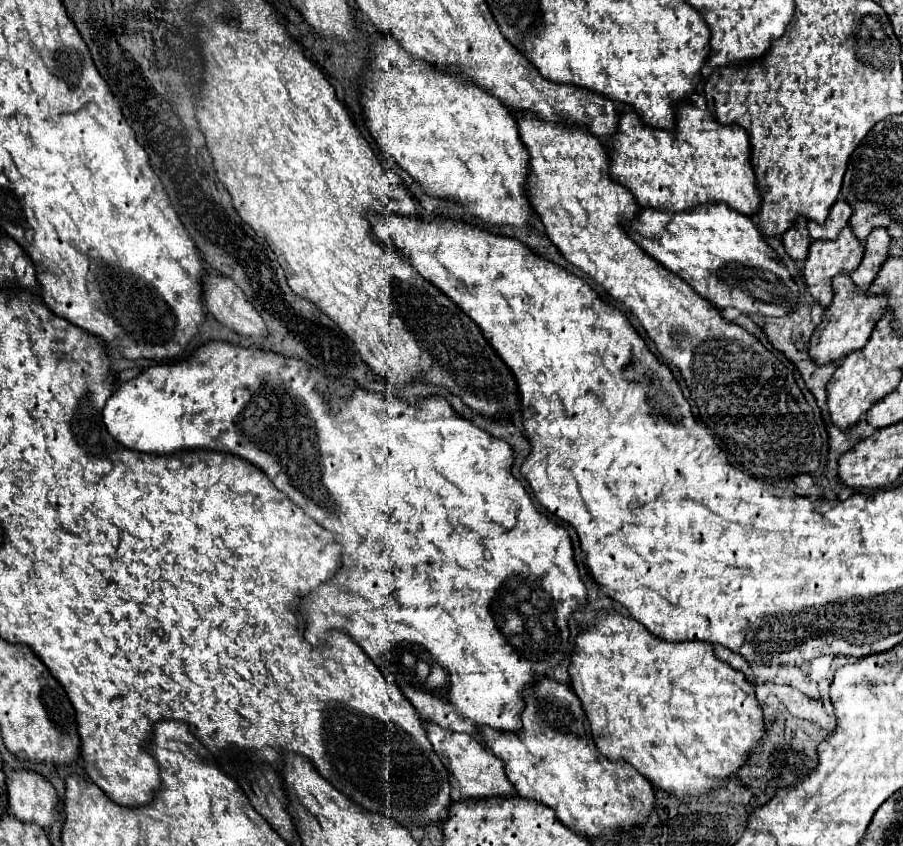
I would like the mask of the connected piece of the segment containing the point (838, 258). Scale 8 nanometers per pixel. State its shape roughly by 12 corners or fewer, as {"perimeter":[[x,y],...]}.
{"perimeter":[[845,227],[835,241],[813,241],[803,279],[817,305],[833,299],[831,279],[853,273],[861,241]]}

